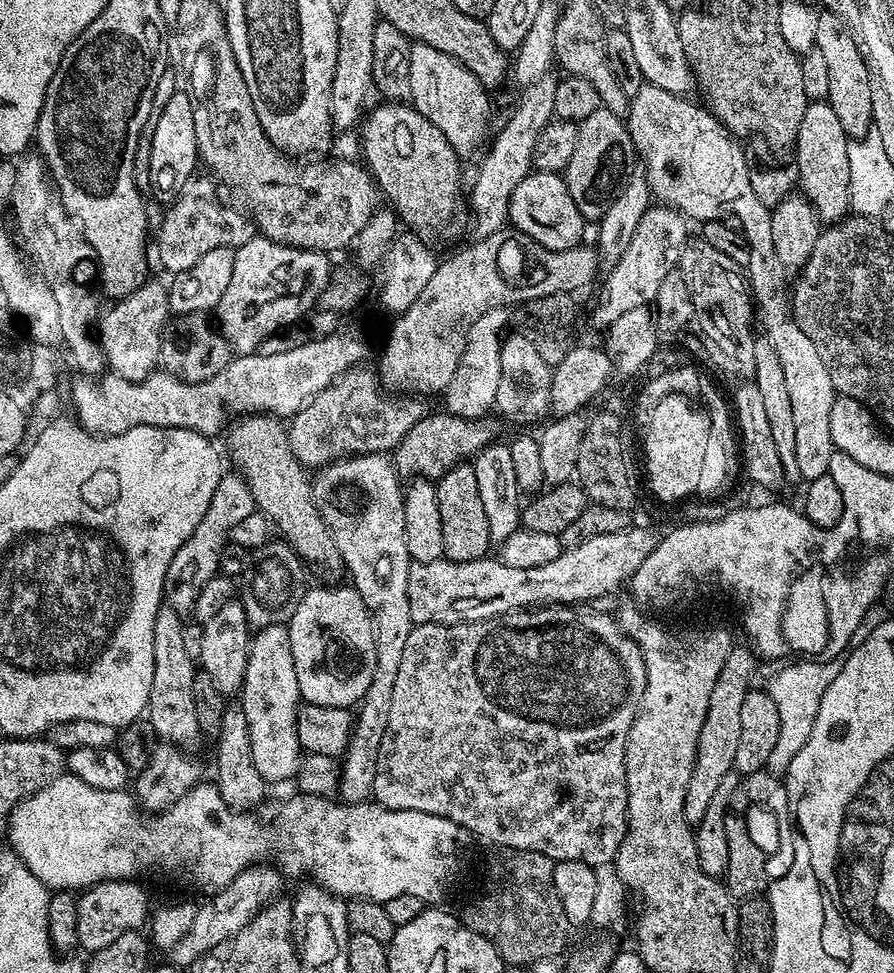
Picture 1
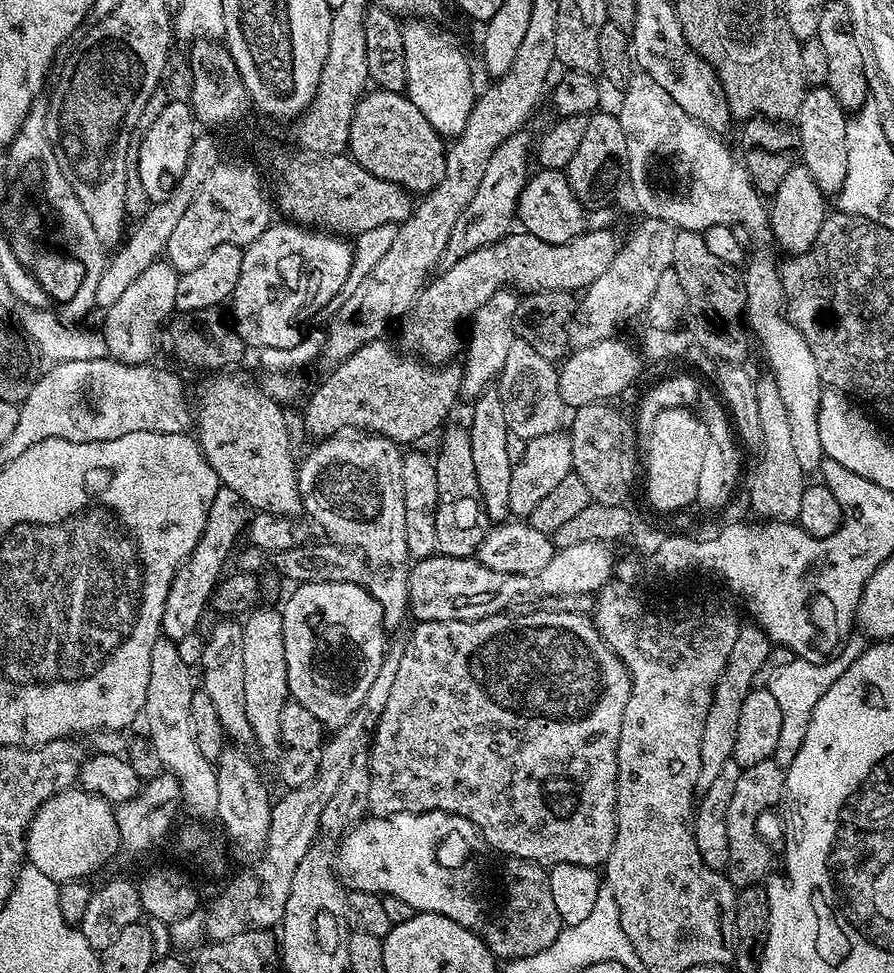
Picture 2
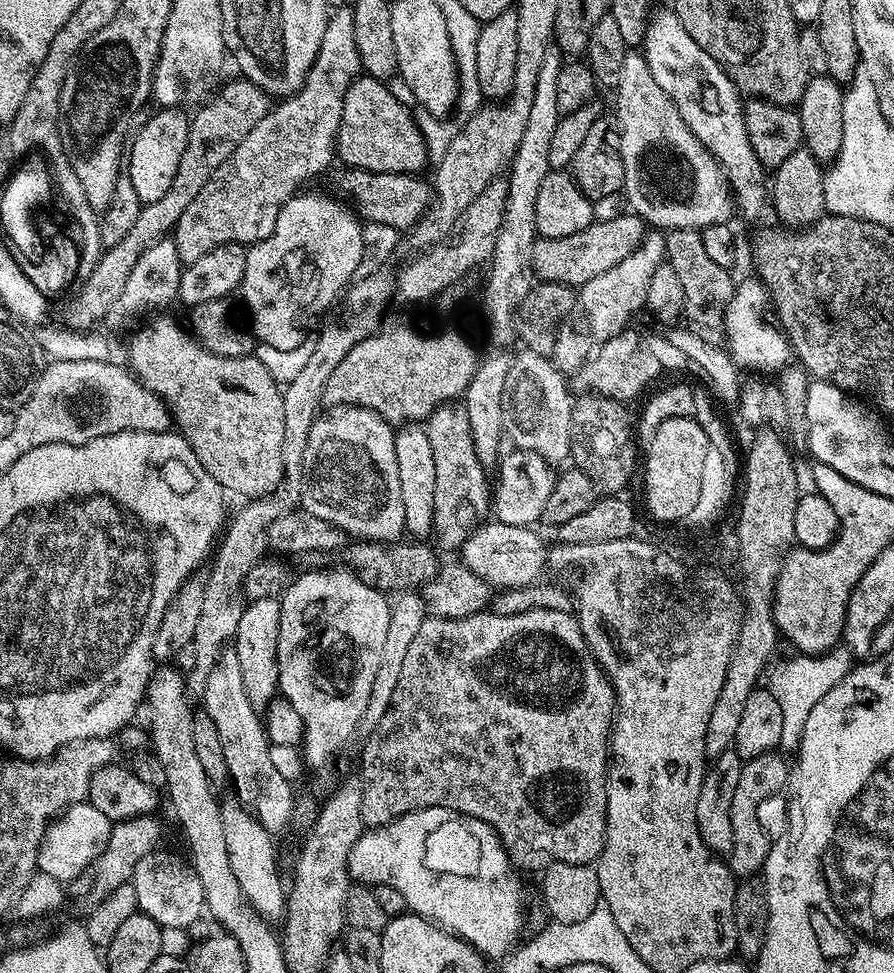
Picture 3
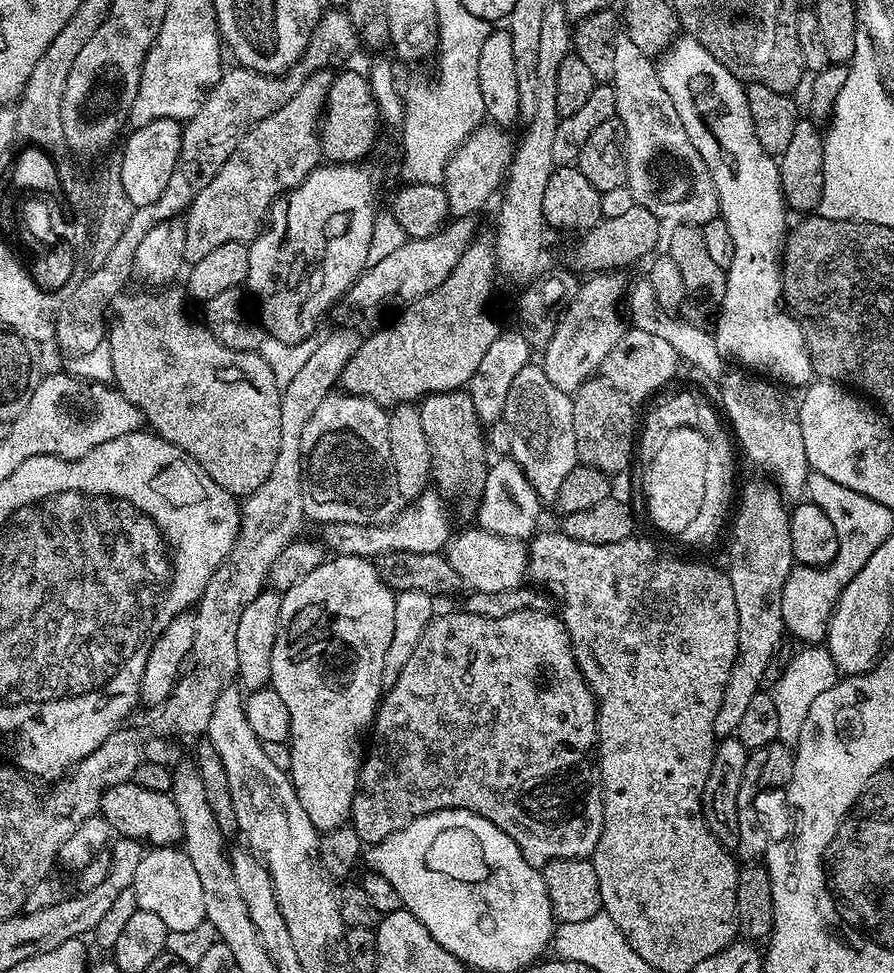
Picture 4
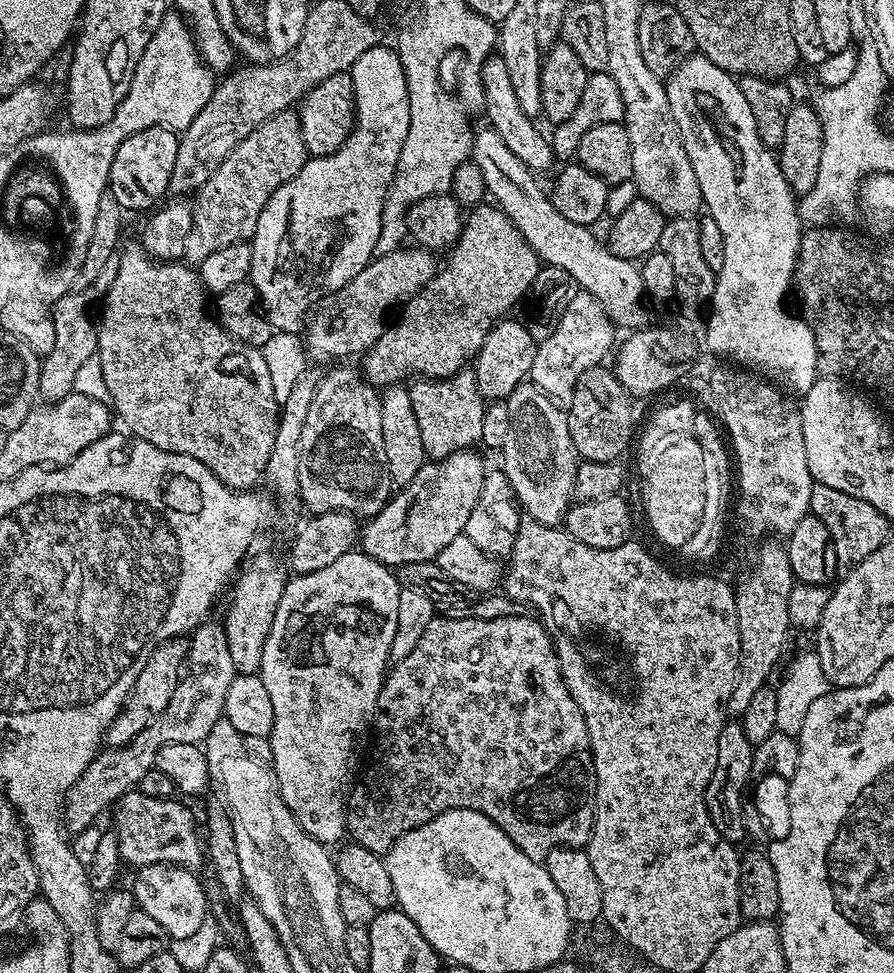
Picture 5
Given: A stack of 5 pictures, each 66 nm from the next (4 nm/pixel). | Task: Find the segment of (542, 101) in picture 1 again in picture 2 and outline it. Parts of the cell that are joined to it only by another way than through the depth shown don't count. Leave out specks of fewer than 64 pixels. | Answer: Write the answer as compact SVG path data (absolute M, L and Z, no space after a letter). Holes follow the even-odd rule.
M528 130L513 133L490 156L485 164L482 182L478 185L477 193L470 199L466 208L458 214L458 222L454 222L454 230L450 230L450 242L446 242L443 263L445 265L458 262L460 258L466 258L479 248L490 246L498 242L503 236L508 235L513 223L509 222L508 216L517 219L516 203L522 194L525 182L530 175L528 168L528 156L534 152L534 136Z

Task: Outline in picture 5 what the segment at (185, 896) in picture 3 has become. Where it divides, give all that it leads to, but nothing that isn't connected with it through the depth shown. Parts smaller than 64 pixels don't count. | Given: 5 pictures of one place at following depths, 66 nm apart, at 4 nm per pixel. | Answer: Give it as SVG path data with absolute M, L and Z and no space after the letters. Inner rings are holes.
M155 864L139 869L136 875L132 893L139 911L158 922L172 940L188 938L201 929L202 922L208 915L206 894L191 869L171 864Z

